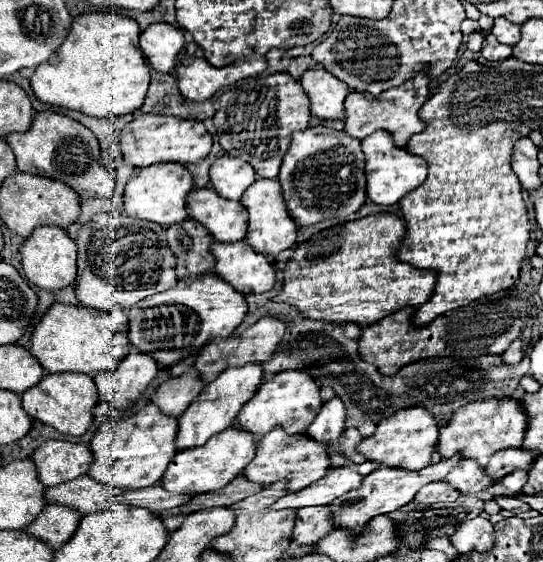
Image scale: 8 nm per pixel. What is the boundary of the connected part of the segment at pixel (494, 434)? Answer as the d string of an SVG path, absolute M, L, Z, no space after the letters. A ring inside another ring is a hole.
M513 398L477 400L457 408L449 424L441 428L437 452L441 454L441 458L453 458L455 454L459 454L461 458L473 458L479 462L481 468L485 468L495 452L519 448L521 442L523 442L523 412L519 412L519 404L515 404Z

